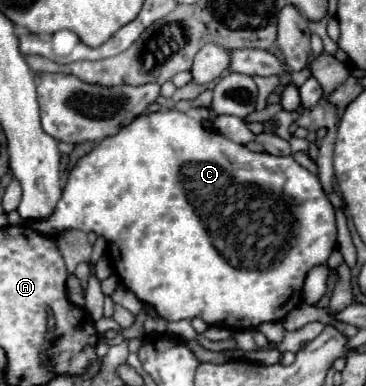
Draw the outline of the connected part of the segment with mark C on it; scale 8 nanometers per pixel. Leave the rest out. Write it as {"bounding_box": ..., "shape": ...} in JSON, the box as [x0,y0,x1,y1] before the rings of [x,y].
{"bounding_box":[32,109,336,331],"shape":[[[176,109],[144,113],[144,115],[136,117],[130,125],[122,127],[116,135],[106,137],[100,143],[96,143],[90,153],[86,153],[84,157],[80,157],[76,161],[76,165],[68,177],[68,183],[62,191],[62,199],[58,201],[52,217],[34,221],[32,229],[42,235],[58,235],[66,229],[80,229],[86,233],[94,231],[96,235],[100,235],[108,241],[108,255],[112,259],[116,275],[120,275],[120,279],[122,279],[122,285],[128,287],[142,303],[152,305],[160,317],[164,317],[168,321],[202,317],[208,325],[220,325],[230,331],[256,329],[256,325],[260,325],[264,321],[282,321],[294,307],[300,305],[300,291],[302,291],[306,273],[314,265],[326,263],[336,245],[334,209],[320,185],[318,175],[310,173],[302,165],[298,165],[292,157],[274,157],[270,153],[252,153],[244,145],[238,145],[238,143],[222,137],[216,131],[204,129],[200,121],[188,117],[186,113],[180,113]]]}

